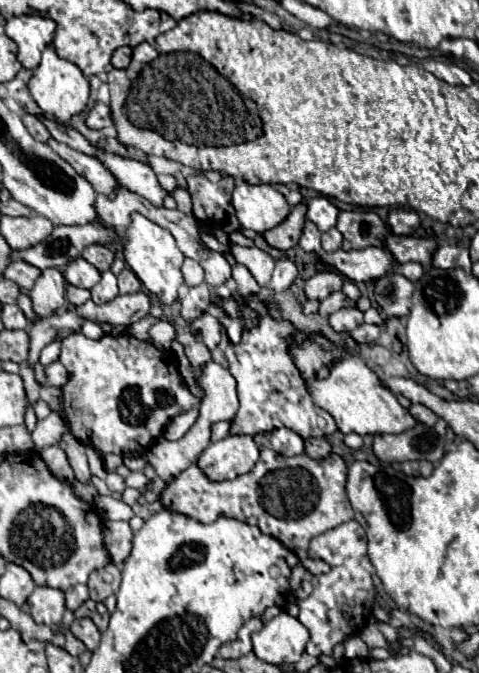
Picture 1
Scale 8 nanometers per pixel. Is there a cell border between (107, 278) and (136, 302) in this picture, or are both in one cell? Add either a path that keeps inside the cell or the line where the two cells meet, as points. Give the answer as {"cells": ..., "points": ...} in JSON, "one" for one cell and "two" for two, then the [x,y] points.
{"cells":"two","points":[[92,300],[93,303],[102,305],[120,295]]}

